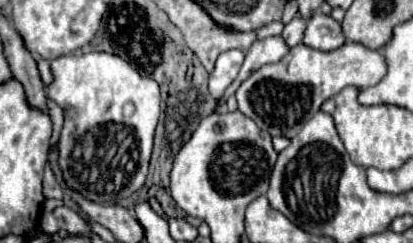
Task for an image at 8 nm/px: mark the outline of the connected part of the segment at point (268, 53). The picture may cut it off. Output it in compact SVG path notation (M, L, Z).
M267 37L267 39L259 39L253 41L253 45L247 49L245 53L245 63L237 75L237 79L225 89L223 97L217 101L217 105L225 105L225 101L229 99L229 95L233 95L237 91L237 87L259 67L267 65L267 63L277 63L279 59L283 59L283 55L289 51L289 47L285 45L285 41L281 37Z

